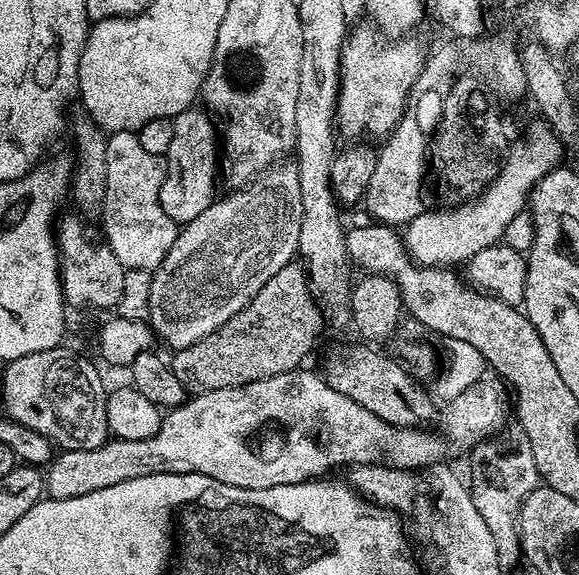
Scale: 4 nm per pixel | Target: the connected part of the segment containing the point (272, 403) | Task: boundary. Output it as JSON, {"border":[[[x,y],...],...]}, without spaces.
{"border":[[[301,365],[295,367],[292,371],[287,371],[286,373],[278,373],[278,377],[266,377],[262,381],[254,381],[250,385],[242,385],[241,387],[231,387],[230,389],[214,389],[213,391],[205,391],[202,395],[192,395],[184,404],[180,407],[171,408],[161,418],[160,420],[160,428],[158,429],[158,433],[154,433],[154,437],[145,437],[142,441],[126,441],[125,439],[117,439],[115,437],[109,438],[108,442],[103,443],[102,445],[98,445],[98,449],[74,449],[73,451],[66,451],[61,450],[59,454],[52,459],[50,466],[47,468],[46,471],[46,491],[49,496],[53,499],[69,499],[70,497],[82,497],[86,493],[98,493],[98,489],[110,489],[110,485],[122,485],[122,481],[134,481],[134,477],[150,477],[151,475],[205,475],[206,477],[214,477],[214,481],[222,481],[222,485],[234,485],[238,489],[270,489],[274,485],[294,485],[295,483],[307,483],[311,480],[321,478],[325,476],[327,473],[332,473],[328,471],[332,471],[335,467],[344,467],[343,469],[351,469],[353,467],[357,467],[358,465],[366,465],[367,463],[373,463],[375,465],[380,464],[387,464],[389,467],[397,467],[399,469],[421,469],[420,467],[426,467],[430,463],[436,463],[439,461],[440,458],[443,457],[444,454],[448,451],[448,443],[452,447],[465,447],[465,449],[471,449],[476,446],[478,443],[483,443],[497,435],[500,434],[501,431],[505,430],[506,424],[509,422],[507,419],[510,419],[510,395],[509,392],[506,390],[505,384],[501,382],[499,378],[496,377],[485,377],[480,380],[479,383],[474,385],[470,385],[468,389],[464,393],[459,394],[458,397],[454,397],[453,400],[450,400],[446,403],[446,406],[443,408],[442,411],[442,419],[444,415],[444,435],[435,435],[434,432],[428,431],[432,429],[425,429],[423,426],[418,427],[395,427],[394,425],[390,425],[386,421],[382,421],[378,417],[374,417],[374,413],[370,413],[370,409],[362,409],[362,405],[358,405],[358,401],[350,401],[350,397],[342,397],[342,393],[338,393],[338,389],[330,389],[330,385],[324,379],[323,374],[317,373],[316,375],[312,371],[307,371],[307,366]]]}

